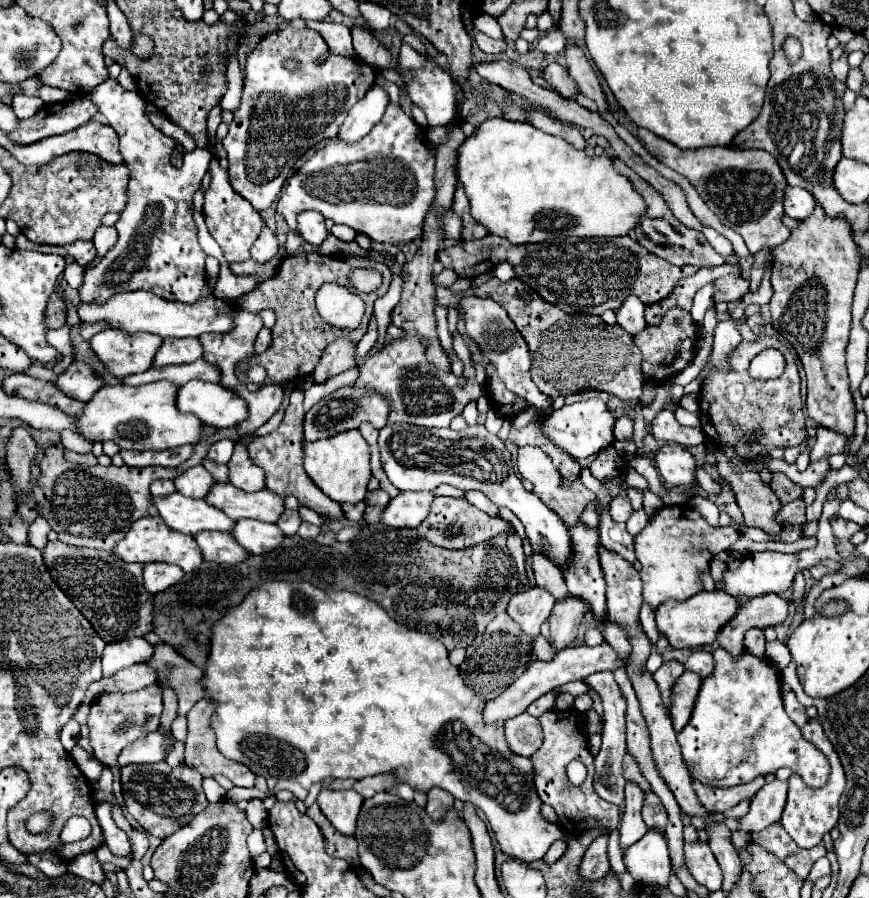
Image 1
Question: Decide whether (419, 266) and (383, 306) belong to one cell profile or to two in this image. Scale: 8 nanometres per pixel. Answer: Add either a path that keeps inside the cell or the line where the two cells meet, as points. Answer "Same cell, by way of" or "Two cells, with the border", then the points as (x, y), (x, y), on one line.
Two cells, with the border (392, 324), (392, 312), (399, 304), (402, 293), (401, 266)

